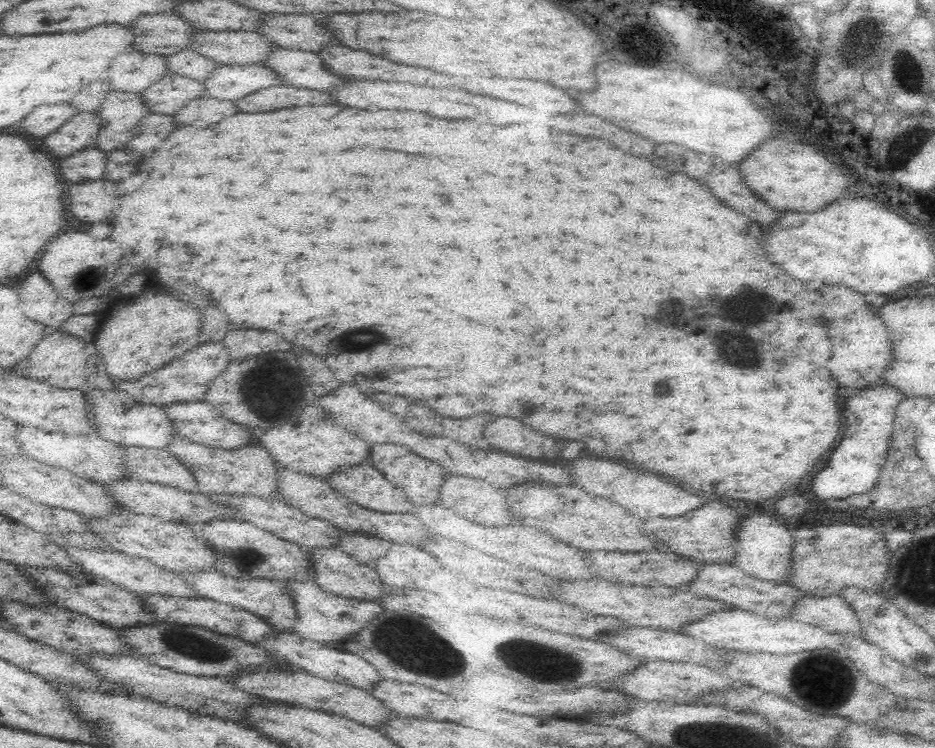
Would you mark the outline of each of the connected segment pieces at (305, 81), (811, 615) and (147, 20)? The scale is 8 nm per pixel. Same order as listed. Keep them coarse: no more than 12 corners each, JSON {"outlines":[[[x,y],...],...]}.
{"outlines":[[[276,47],[265,60],[283,82],[334,90],[332,74],[318,53]],[[804,595],[788,618],[863,638],[858,617],[840,595]],[[176,12],[132,23],[133,51],[167,57],[194,28]]]}

